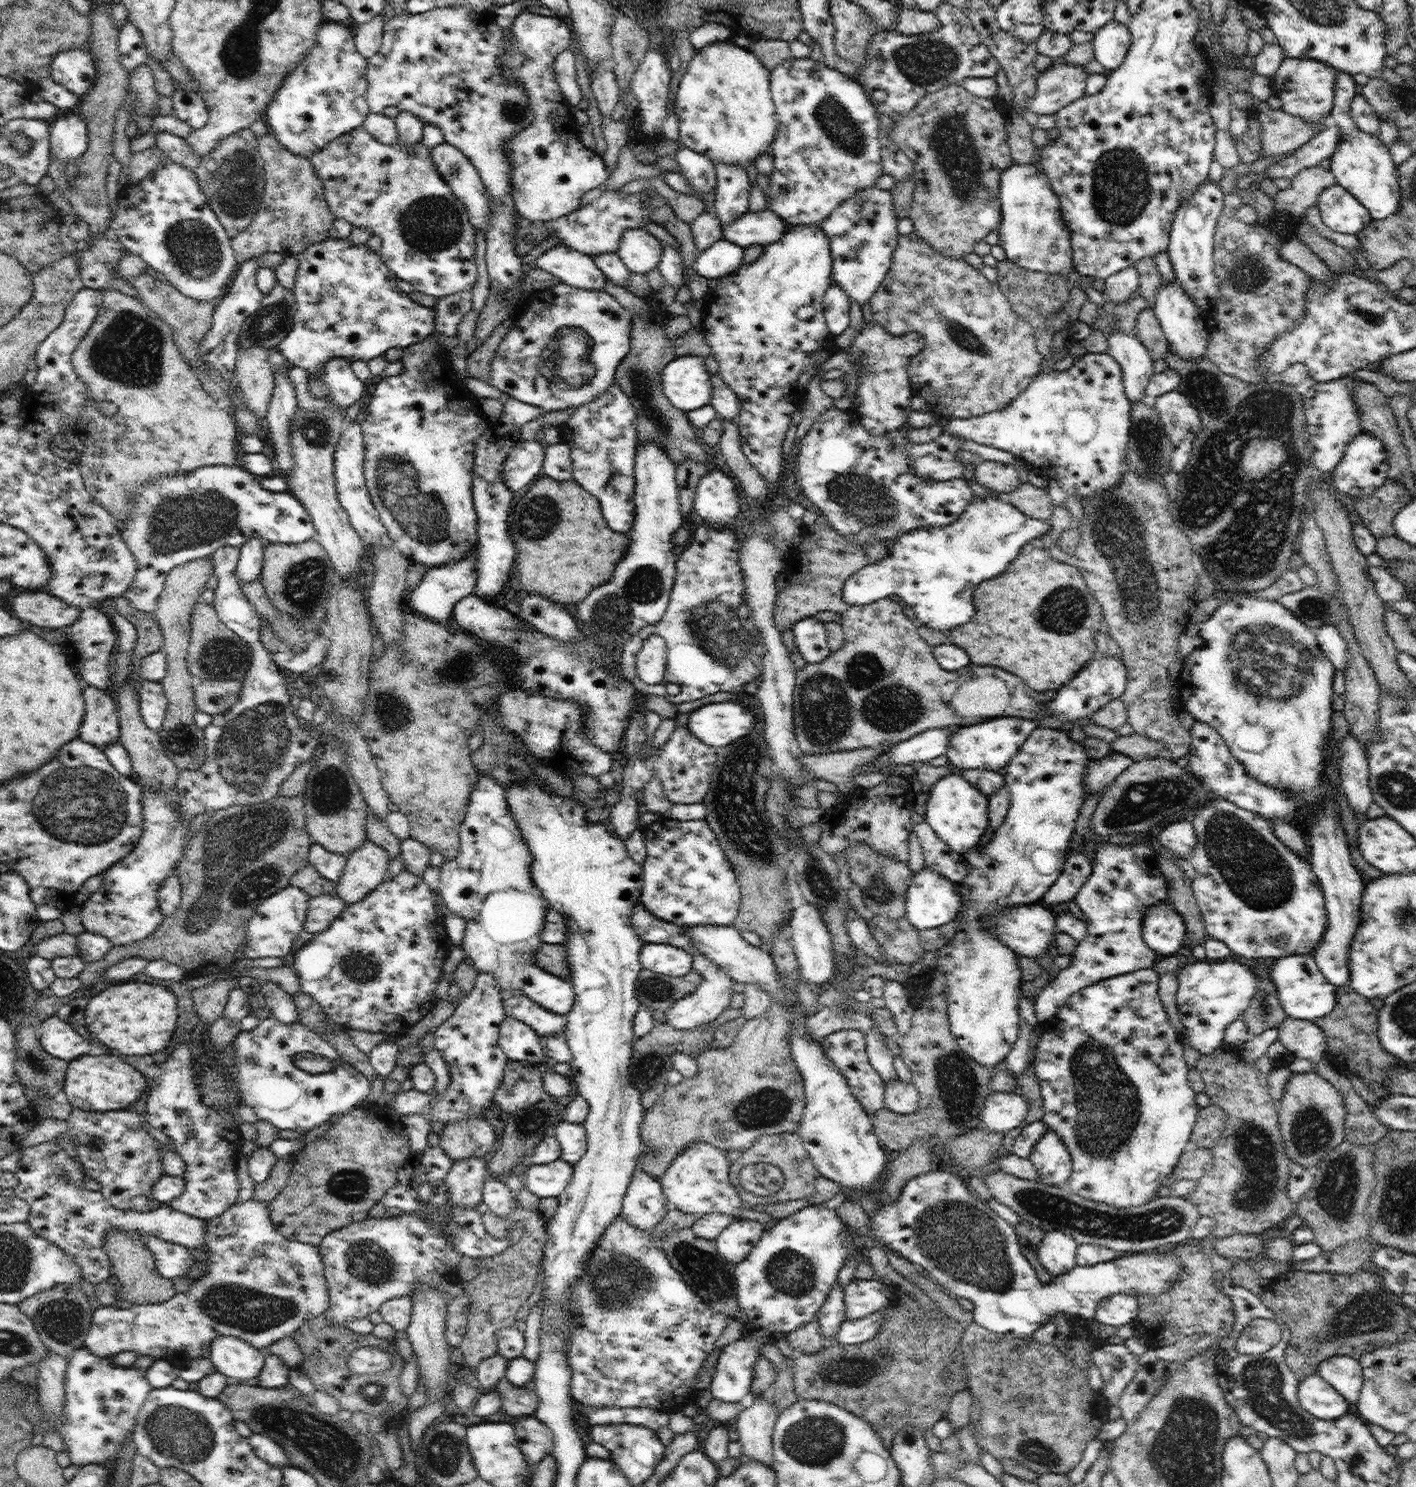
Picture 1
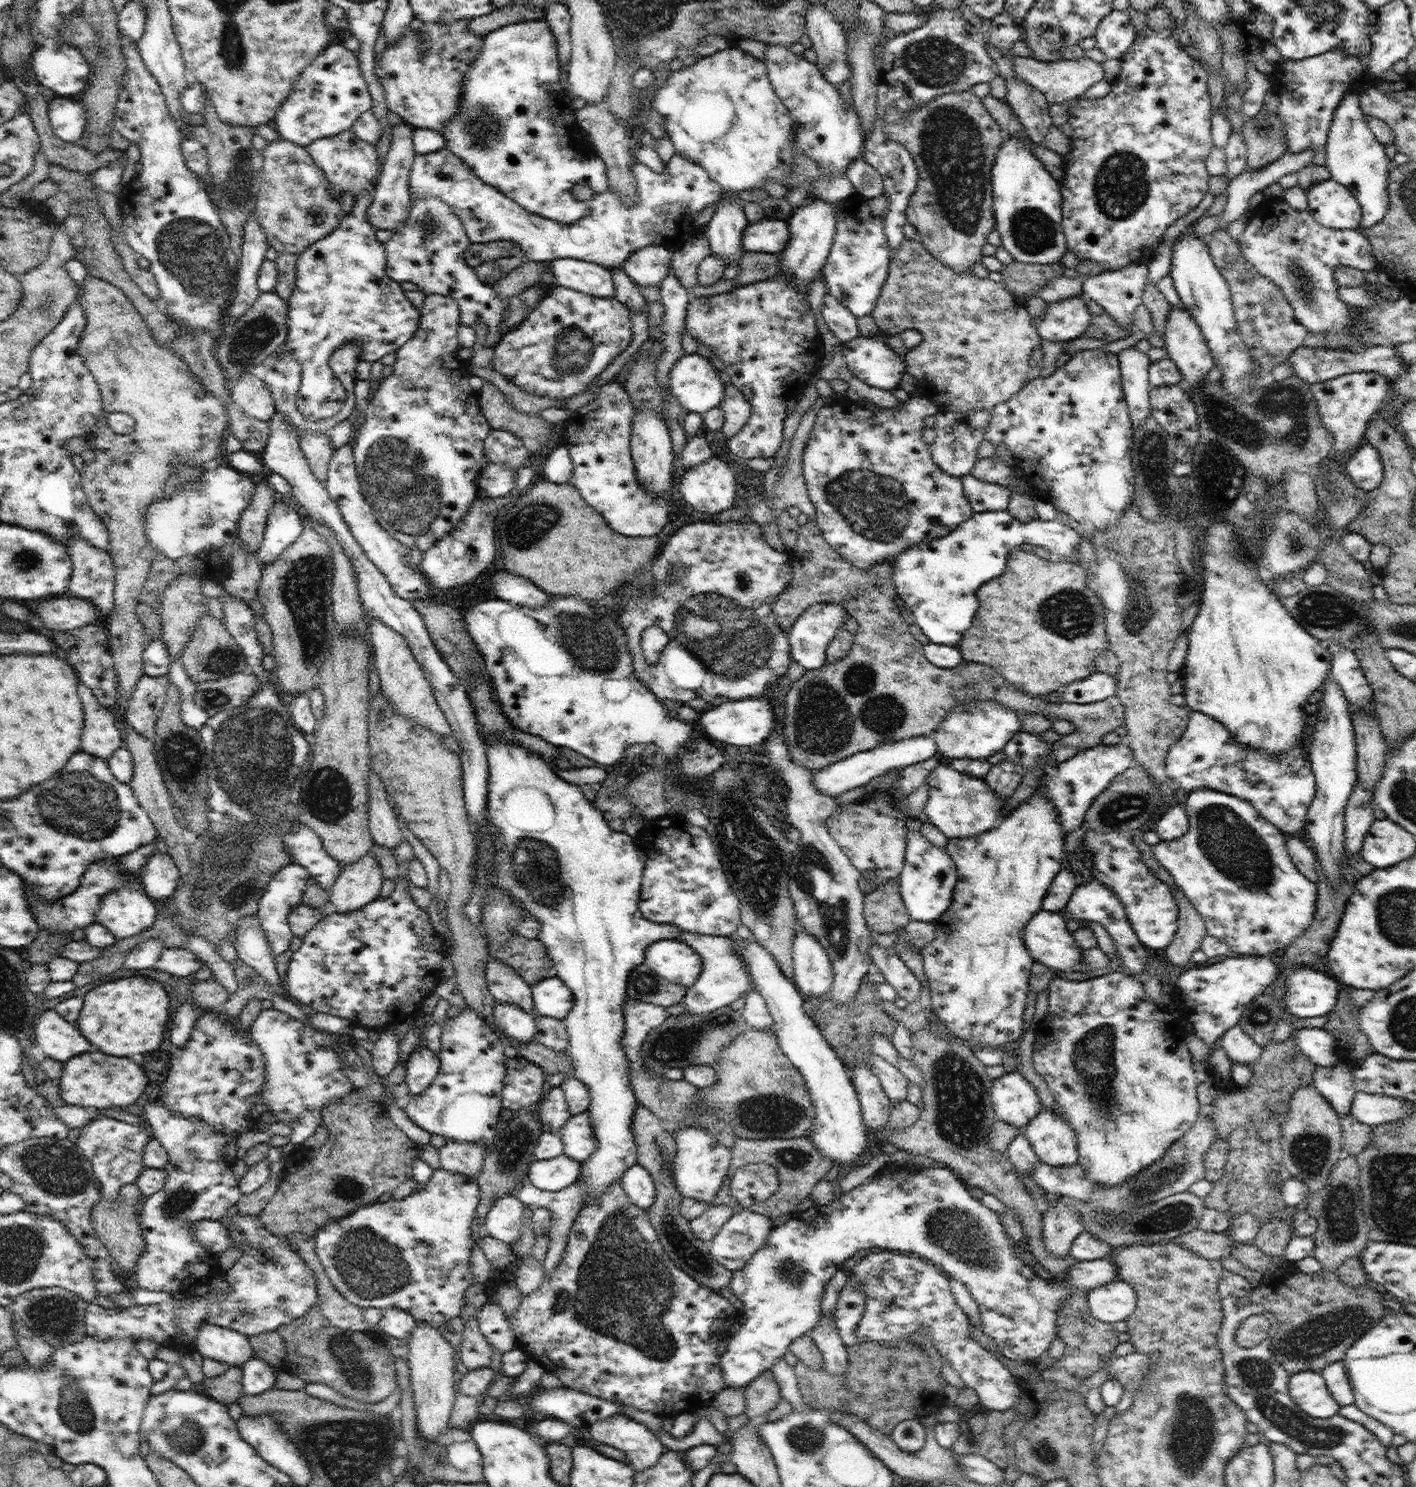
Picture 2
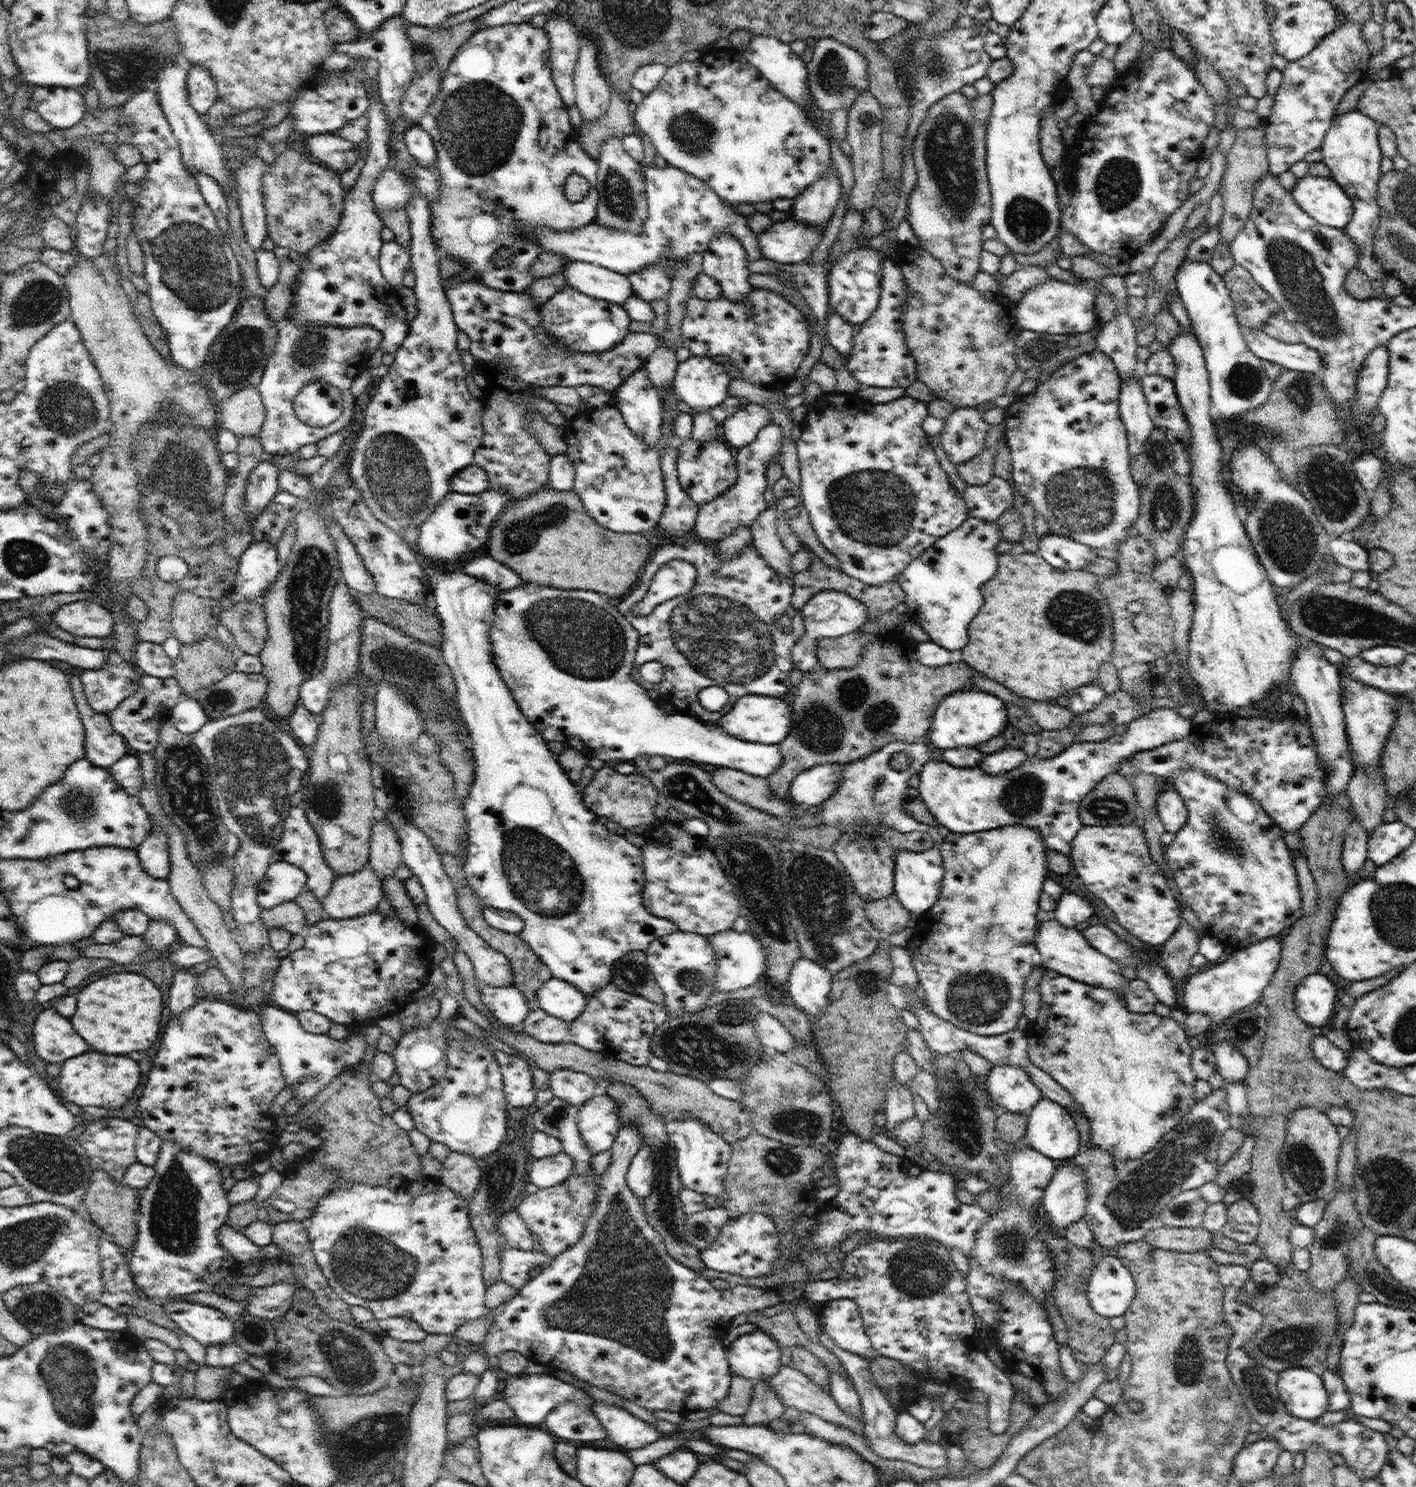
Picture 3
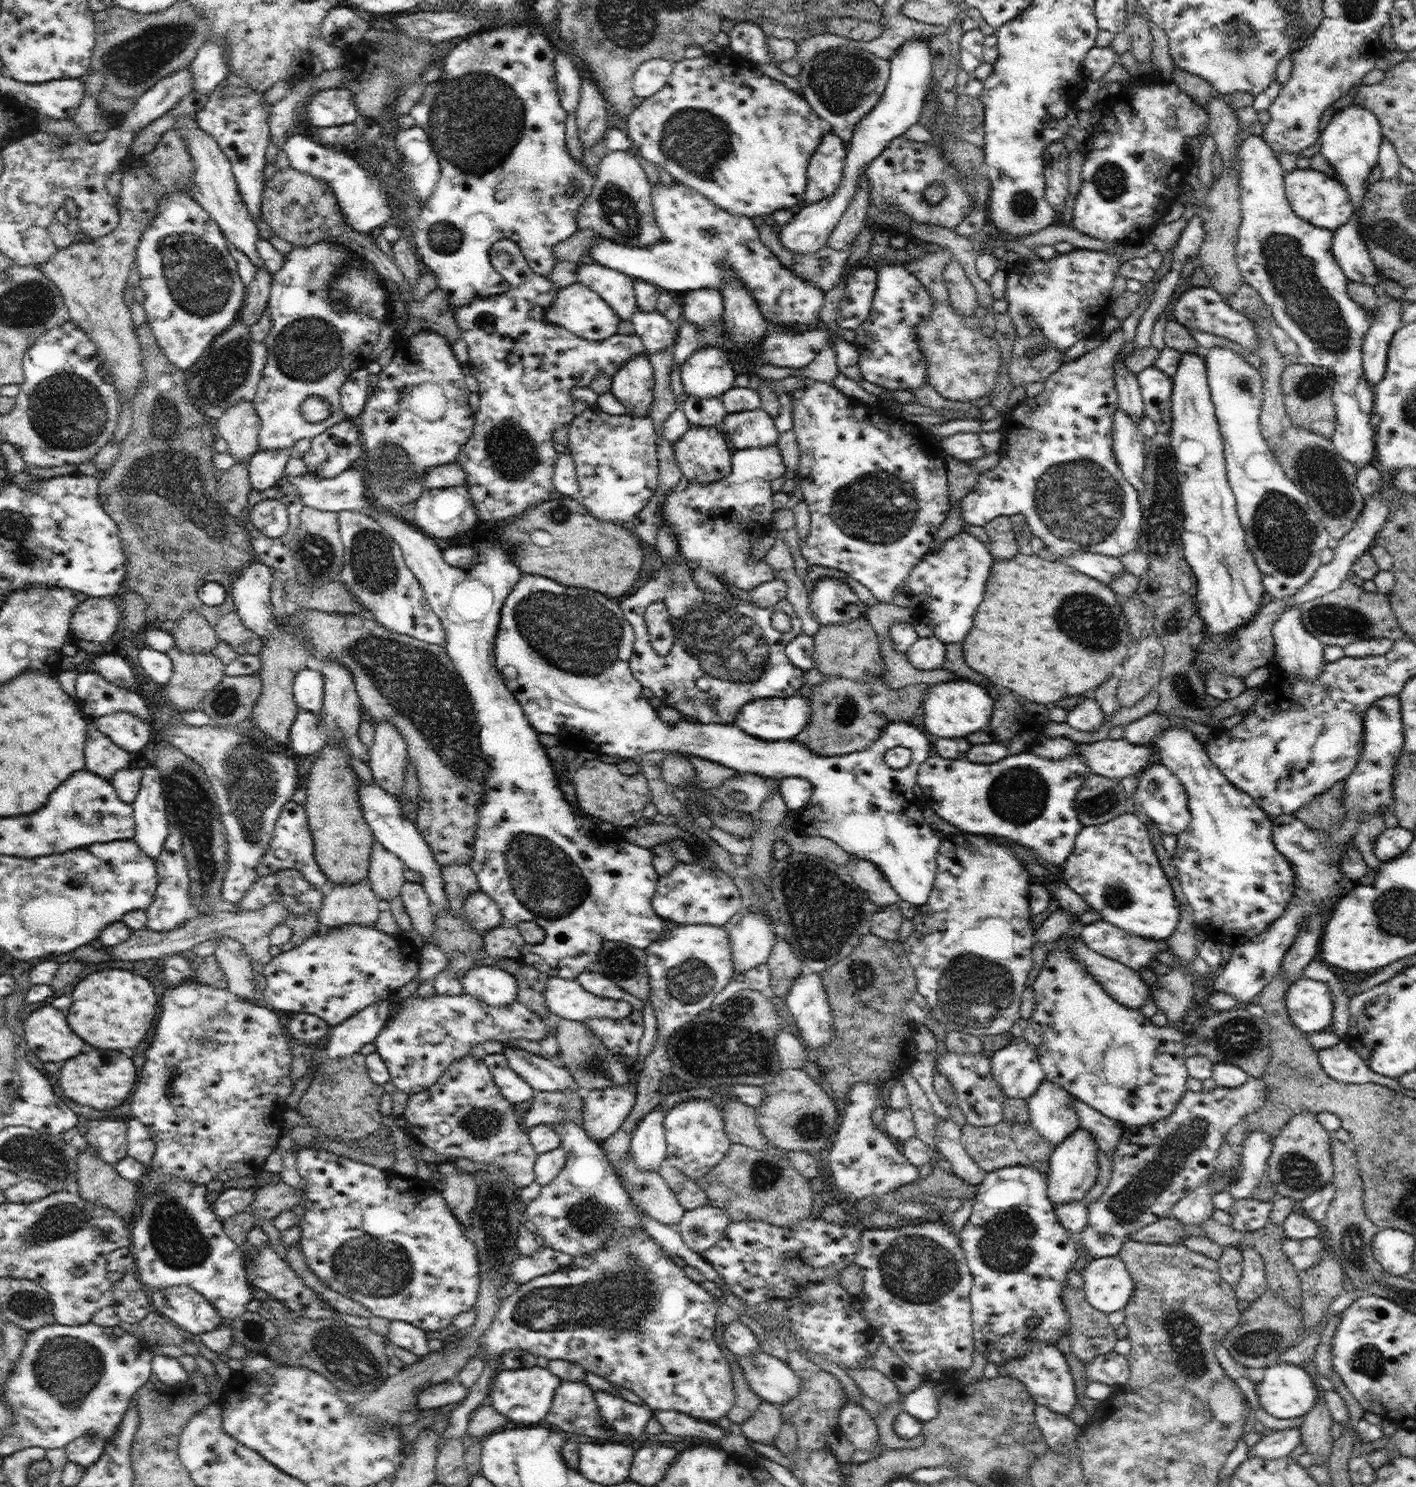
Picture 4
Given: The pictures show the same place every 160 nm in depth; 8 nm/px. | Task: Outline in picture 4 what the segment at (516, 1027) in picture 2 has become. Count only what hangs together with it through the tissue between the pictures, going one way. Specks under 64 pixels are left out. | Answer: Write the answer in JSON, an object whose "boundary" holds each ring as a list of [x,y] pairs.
{"boundary":[[[482,965],[466,971],[459,983],[467,994],[490,1006],[510,1006],[517,1000],[518,988],[513,974],[495,965]]]}

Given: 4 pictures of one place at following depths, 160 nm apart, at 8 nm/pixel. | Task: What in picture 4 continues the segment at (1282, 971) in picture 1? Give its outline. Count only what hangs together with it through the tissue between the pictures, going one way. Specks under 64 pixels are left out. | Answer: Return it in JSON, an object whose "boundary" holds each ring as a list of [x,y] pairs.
{"boundary":[[[1303,976],[1286,991],[1290,1020],[1306,1034],[1327,1030],[1332,1024],[1332,993],[1328,985],[1318,981]]]}

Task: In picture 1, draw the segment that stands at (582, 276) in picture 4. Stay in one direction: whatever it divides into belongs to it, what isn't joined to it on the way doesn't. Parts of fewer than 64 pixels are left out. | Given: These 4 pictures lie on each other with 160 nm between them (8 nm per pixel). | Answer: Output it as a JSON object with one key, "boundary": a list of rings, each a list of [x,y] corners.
{"boundary":[[[557,245],[536,258],[533,266],[550,272],[562,283],[582,290],[604,290],[607,278],[592,257]]]}

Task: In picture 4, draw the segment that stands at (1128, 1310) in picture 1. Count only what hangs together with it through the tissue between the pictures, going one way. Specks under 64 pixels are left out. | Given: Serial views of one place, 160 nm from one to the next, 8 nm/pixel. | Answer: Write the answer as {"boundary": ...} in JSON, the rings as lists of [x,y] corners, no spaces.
{"boundary":[[[1119,1257],[1092,1259],[1081,1275],[1087,1301],[1107,1315],[1123,1309],[1133,1294],[1133,1278]]]}

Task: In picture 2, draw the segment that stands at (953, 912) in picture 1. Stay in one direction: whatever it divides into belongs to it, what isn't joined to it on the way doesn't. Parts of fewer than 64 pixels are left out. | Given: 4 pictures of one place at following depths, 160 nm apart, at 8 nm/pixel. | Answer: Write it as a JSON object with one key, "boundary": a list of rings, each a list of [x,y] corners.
{"boundary":[[[907,831],[908,849],[905,851],[905,863],[899,874],[901,897],[906,910],[913,920],[933,922],[940,920],[941,916],[950,908],[957,883],[957,868],[944,849],[940,849],[920,831]]]}

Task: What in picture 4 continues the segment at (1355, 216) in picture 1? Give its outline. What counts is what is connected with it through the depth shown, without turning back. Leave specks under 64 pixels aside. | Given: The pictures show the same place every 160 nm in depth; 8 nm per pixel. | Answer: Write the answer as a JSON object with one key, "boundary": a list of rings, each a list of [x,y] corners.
{"boundary":[[[1296,168],[1284,175],[1285,195],[1292,210],[1302,220],[1316,226],[1335,231],[1350,220],[1355,208],[1346,187],[1334,177],[1318,170]]]}

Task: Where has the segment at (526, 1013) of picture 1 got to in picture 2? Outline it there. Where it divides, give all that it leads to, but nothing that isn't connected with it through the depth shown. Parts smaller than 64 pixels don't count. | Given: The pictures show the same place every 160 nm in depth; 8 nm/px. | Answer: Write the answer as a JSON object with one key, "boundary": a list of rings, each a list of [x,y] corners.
{"boundary":[[[491,956],[486,963],[486,984],[495,1002],[515,1004],[530,1014],[538,1015],[531,986],[509,965]]]}

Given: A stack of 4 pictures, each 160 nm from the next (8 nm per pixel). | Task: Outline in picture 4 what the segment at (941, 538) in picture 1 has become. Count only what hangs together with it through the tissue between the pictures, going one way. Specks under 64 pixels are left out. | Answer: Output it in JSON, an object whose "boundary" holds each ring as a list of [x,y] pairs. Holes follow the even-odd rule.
{"boundary":[[[967,531],[949,538],[935,551],[929,550],[904,582],[912,619],[930,626],[945,645],[964,640],[995,561],[988,546]],[[1078,551],[1069,557],[1060,557],[1059,560],[1070,568],[1074,568],[1086,576],[1091,576],[1108,586],[1114,578],[1126,571],[1118,557],[1100,553]]]}

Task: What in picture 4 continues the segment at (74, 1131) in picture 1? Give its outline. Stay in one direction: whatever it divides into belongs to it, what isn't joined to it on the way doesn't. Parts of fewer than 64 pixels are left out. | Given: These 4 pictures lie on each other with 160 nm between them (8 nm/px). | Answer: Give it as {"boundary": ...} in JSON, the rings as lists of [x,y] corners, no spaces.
{"boundary":[[[126,1119],[92,1120],[88,1134],[84,1134],[87,1144],[93,1146],[98,1154],[112,1167],[127,1157],[128,1125]]]}

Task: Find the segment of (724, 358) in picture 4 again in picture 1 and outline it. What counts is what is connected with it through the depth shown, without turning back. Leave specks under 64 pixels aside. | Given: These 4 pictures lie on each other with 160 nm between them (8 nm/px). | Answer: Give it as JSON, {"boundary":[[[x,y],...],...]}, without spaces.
{"boundary":[[[694,355],[678,357],[663,369],[663,391],[676,408],[687,413],[710,404],[711,374],[706,369],[705,358]]]}

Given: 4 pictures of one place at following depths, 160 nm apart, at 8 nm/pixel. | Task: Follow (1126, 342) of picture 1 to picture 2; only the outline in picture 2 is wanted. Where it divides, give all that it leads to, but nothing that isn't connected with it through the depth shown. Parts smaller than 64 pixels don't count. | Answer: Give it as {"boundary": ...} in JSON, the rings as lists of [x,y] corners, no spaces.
{"boundary":[[[1134,347],[1121,350],[1117,357],[1124,396],[1132,424],[1136,430],[1151,414],[1149,392],[1153,386],[1149,381],[1148,368],[1151,361],[1147,354]]]}

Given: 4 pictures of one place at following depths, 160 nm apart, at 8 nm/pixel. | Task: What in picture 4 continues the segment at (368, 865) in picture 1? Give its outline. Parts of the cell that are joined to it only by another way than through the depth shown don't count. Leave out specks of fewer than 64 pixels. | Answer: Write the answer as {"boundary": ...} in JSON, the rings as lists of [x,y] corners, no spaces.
{"boundary":[[[366,878],[351,885],[329,886],[318,910],[321,928],[374,925],[384,906],[369,881]]]}

